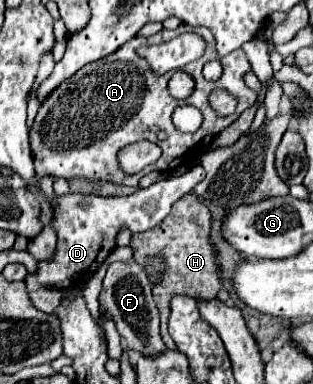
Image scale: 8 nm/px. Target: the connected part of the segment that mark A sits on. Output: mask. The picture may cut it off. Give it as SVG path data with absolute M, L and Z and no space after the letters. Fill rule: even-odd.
M181 23L175 31L159 31L151 37L133 37L131 41L127 41L121 49L117 49L117 53L111 53L109 57L103 57L99 61L93 61L89 65L85 65L83 69L79 69L73 77L69 77L69 81L63 81L51 95L49 101L45 101L45 105L39 107L39 113L35 117L33 129L31 129L31 149L33 149L33 159L35 159L35 171L37 171L37 179L41 179L43 175L53 175L53 177L87 177L87 179L109 179L113 183L121 183L121 185L137 185L139 179L143 175L147 175L149 171L171 171L175 167L187 165L187 161L195 161L199 153L203 153L209 143L231 123L235 123L239 119L239 115L251 107L257 99L257 93L253 89L249 89L243 81L245 73L251 71L251 63L247 61L247 55L243 49L237 49L229 55L225 55L221 59L223 65L223 75L219 81L205 81L205 77L201 75L203 65L207 61L217 59L217 51L215 51L215 39L213 33L207 27L191 27L191 31L199 33L205 41L207 41L207 51L199 61L187 63L183 67L185 73L191 73L195 77L195 93L185 99L185 105L193 105L203 113L203 125L199 127L199 131L195 133L181 133L173 127L171 123L171 113L177 105L183 105L183 101L175 101L169 91L167 91L167 81L173 75L171 71L165 75L155 75L147 61L143 57L139 57L137 49L151 45L151 43L165 43L171 41L175 35L179 35L181 31L189 31L187 23ZM215 87L223 87L229 89L239 105L237 111L229 117L217 117L215 111L209 105L209 91ZM141 139L149 139L153 143L157 143L163 149L163 155L159 157L159 161L155 161L153 165L149 165L147 169L127 175L123 173L117 155L119 151L135 141Z

